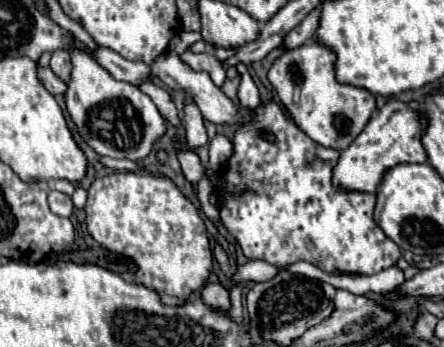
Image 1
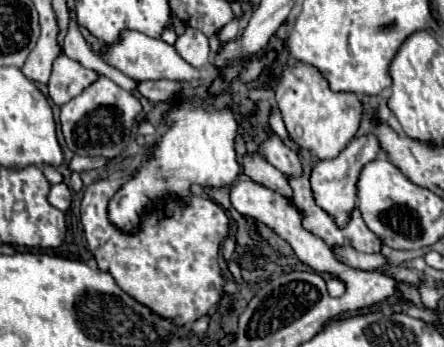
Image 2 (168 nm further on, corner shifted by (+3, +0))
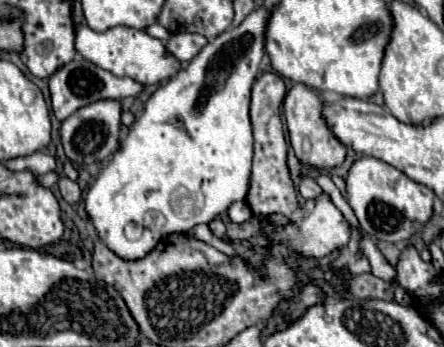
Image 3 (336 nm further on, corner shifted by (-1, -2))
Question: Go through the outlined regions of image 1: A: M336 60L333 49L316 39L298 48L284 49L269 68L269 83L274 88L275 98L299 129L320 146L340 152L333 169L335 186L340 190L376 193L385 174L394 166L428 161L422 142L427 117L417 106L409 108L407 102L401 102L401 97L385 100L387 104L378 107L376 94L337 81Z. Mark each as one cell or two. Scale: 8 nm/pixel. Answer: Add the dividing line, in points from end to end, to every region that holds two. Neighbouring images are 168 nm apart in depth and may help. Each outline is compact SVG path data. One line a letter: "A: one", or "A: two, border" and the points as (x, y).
A: two, border (377, 106), (362, 130), (340, 152)

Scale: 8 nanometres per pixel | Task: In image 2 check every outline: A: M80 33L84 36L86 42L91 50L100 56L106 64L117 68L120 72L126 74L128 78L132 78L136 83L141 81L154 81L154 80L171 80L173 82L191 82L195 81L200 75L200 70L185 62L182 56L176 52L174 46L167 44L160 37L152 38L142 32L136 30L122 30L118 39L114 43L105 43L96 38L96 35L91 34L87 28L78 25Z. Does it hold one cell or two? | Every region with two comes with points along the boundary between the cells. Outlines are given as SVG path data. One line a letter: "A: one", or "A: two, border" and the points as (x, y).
A: one

